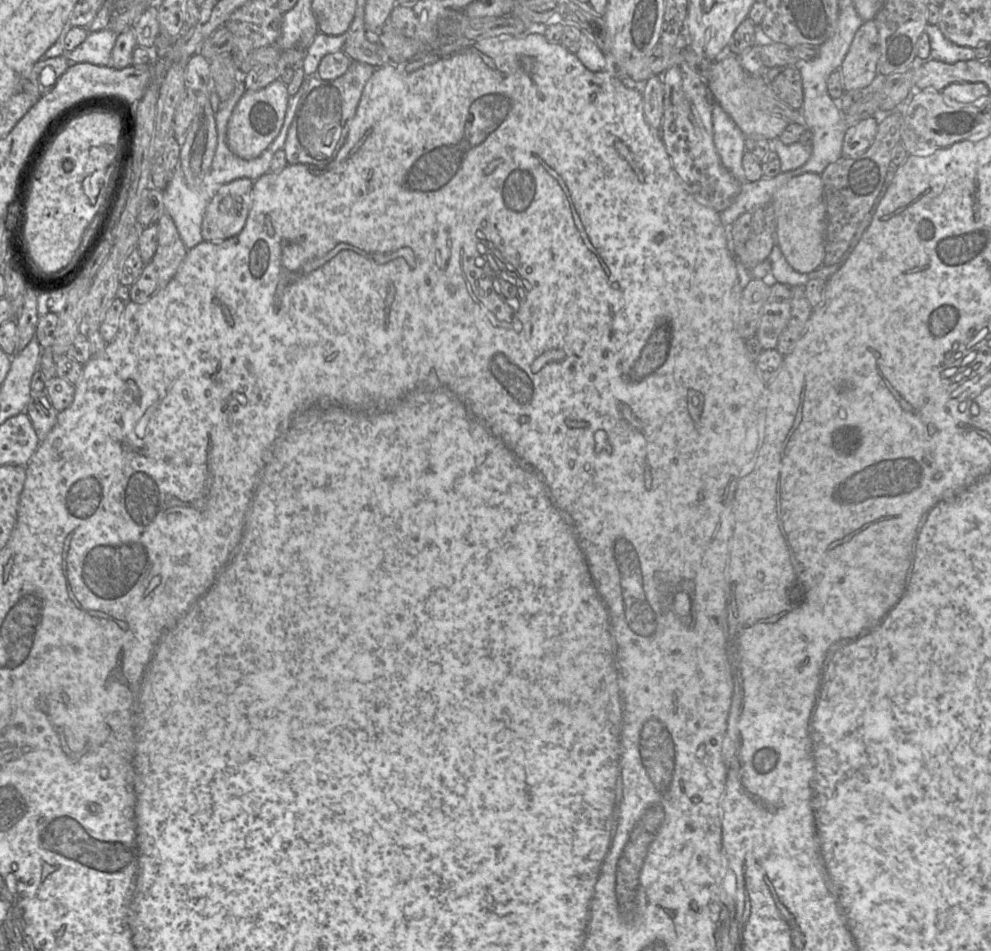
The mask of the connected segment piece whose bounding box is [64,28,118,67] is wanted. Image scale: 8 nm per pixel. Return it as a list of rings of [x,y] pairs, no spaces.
[[[108,28],[91,32],[79,46],[64,55],[71,63],[110,67],[111,53],[117,36],[118,34]]]

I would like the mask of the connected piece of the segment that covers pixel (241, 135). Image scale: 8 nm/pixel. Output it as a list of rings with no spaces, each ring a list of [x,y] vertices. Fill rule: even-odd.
[[[275,80],[260,90],[246,90],[227,124],[226,143],[231,152],[245,160],[260,156],[280,133],[289,97],[287,86],[280,80]]]

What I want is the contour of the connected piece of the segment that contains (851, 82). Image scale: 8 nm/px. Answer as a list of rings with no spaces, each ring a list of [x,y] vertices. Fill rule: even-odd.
[[[864,21],[839,68],[844,91],[867,88],[878,74],[879,39],[876,23]]]

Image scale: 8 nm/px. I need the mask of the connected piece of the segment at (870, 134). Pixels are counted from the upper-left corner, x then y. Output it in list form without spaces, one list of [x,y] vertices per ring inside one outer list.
[[[870,117],[848,125],[842,145],[842,155],[855,157],[866,151],[875,138],[878,122],[879,117]]]

